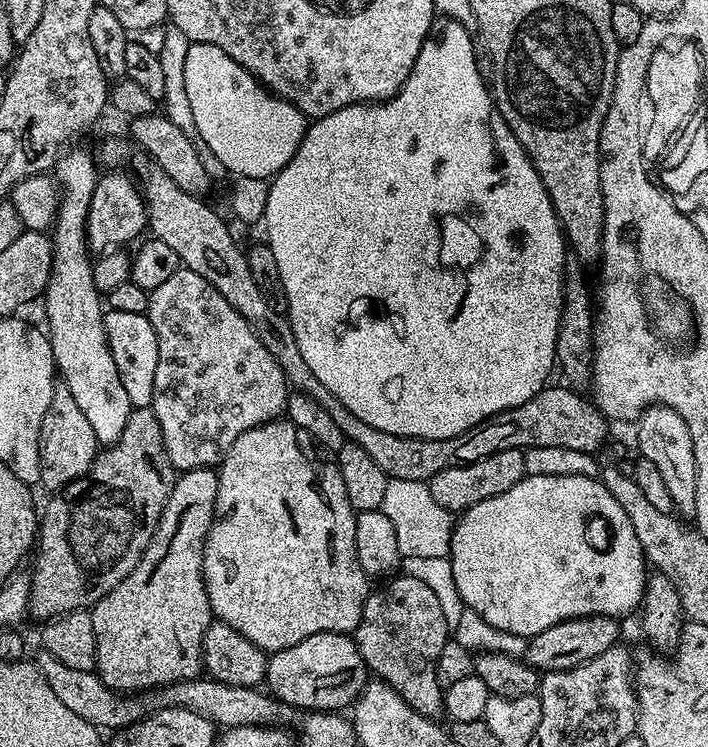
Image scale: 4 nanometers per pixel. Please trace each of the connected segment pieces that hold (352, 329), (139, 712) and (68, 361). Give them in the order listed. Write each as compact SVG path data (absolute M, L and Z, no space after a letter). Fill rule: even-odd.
M440 16L438 22L433 22L426 38L422 42L422 50L418 50L418 58L414 62L414 70L410 70L410 78L389 100L381 100L371 104L351 104L342 110L334 110L334 114L313 119L304 129L304 137L288 165L277 175L273 176L268 186L266 210L262 221L262 229L266 235L266 242L270 251L278 262L278 271L281 275L282 286L285 288L288 309L286 315L290 326L294 330L294 338L298 338L298 350L302 350L302 358L306 358L306 366L310 366L314 378L354 414L354 418L362 418L366 426L374 426L374 430L386 430L386 434L399 436L413 436L414 438L454 438L470 431L483 420L489 420L494 414L502 410L510 410L514 406L522 406L522 402L530 402L534 394L538 394L549 383L548 375L557 367L556 343L558 342L558 326L560 325L560 307L564 304L564 258L566 255L566 241L564 229L560 227L560 220L556 216L554 206L550 202L550 194L533 166L528 151L521 146L518 138L510 130L510 126L502 118L502 114L493 110L494 101L489 85L480 77L480 68L476 65L476 48L474 36L469 29L449 16Z
M41 651L39 655L38 671L42 679L48 683L48 688L54 690L56 697L61 700L61 706L67 706L70 714L78 714L78 718L86 718L86 722L101 730L119 730L125 728L127 724L136 723L145 715L146 710L171 707L194 710L194 714L202 714L202 718L212 721L221 729L255 724L276 726L281 723L280 719L290 712L288 705L281 704L267 691L260 688L230 686L226 682L218 682L211 678L183 680L147 694L121 694L115 692L113 688L107 688L95 671L73 670L71 666L58 662L58 658L54 658L49 652Z
M75 148L65 151L56 161L54 169L54 179L61 191L60 208L56 212L56 223L50 229L52 273L48 279L48 286L44 289L42 305L44 304L44 316L48 319L46 331L56 359L59 379L70 390L70 394L74 394L74 402L78 402L82 414L86 414L86 419L90 422L96 435L97 445L107 446L120 441L120 435L122 430L126 430L126 422L130 418L133 407L130 402L130 394L126 394L126 386L122 386L122 378L118 378L118 366L114 366L114 354L110 354L110 346L104 329L106 308L102 303L102 294L94 286L94 274L92 273L94 260L90 255L86 238L86 218L90 210L90 198L94 194L94 186L98 179L98 171L96 172L98 164L93 153L91 156L86 149Z

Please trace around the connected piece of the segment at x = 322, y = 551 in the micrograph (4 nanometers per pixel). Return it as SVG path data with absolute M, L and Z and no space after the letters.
M281 418L271 420L262 426L254 426L246 430L246 434L238 434L234 442L224 453L224 459L218 465L218 498L214 506L214 518L204 540L204 585L210 598L212 615L217 620L226 622L226 626L234 626L238 634L250 638L254 646L258 646L266 653L286 650L302 638L310 638L310 634L323 632L343 632L352 634L362 618L363 606L370 593L370 577L363 572L359 565L358 554L355 548L355 520L357 511L350 506L350 498L346 498L346 482L342 482L342 474L335 463L315 464L308 460L306 453L300 449L301 437L298 429L291 420Z

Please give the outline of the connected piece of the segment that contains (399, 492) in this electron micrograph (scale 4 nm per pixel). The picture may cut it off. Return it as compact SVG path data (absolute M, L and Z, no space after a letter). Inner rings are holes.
M406 478L389 480L380 510L390 518L391 525L394 526L401 557L442 558L451 553L453 513L434 502L434 494L430 494L427 483L406 482Z

